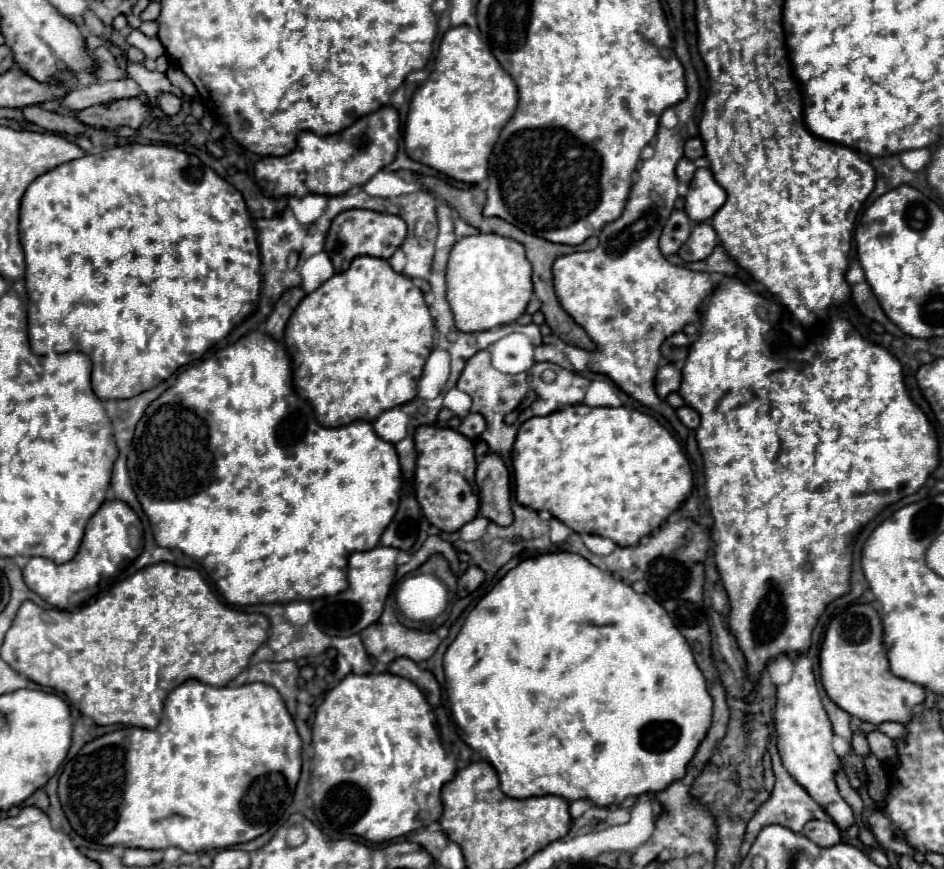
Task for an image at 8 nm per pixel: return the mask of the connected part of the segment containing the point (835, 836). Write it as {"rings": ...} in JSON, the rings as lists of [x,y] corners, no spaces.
{"rings":[[[808,820],[802,834],[810,838],[818,846],[834,846],[840,842],[840,830],[834,822],[822,822],[822,820]]]}

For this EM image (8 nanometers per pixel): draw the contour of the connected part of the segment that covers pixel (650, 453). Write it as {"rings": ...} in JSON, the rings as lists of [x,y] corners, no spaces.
{"rings":[[[568,406],[542,418],[526,420],[512,450],[516,500],[532,510],[548,510],[578,534],[598,534],[618,546],[634,546],[674,514],[692,492],[692,472],[680,444],[652,416],[630,408]]]}

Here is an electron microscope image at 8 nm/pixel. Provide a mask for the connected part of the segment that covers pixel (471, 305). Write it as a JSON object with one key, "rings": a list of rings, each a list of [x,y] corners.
{"rings":[[[476,234],[458,240],[450,252],[448,272],[448,304],[454,312],[454,322],[462,332],[480,332],[494,326],[518,320],[532,298],[532,264],[526,258],[524,246],[498,236]]]}

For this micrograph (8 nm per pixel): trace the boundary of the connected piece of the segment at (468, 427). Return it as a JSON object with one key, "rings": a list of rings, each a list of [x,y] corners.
{"rings":[[[468,414],[468,416],[462,418],[458,432],[464,434],[466,438],[470,438],[470,440],[476,440],[484,432],[484,428],[486,428],[486,420],[484,420],[482,414]]]}

